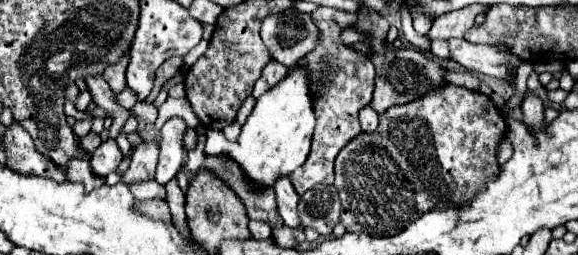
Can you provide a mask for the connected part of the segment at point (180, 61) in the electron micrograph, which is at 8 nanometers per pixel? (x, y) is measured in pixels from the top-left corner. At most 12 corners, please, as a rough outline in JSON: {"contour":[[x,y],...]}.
{"contour":[[168,58],[156,72],[156,86],[146,102],[154,102],[162,84],[174,78],[184,58]]}

